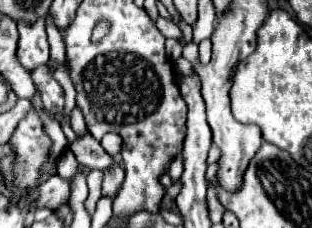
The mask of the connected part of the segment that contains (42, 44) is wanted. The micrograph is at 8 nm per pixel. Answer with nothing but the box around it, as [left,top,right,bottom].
[18,19,50,71]

